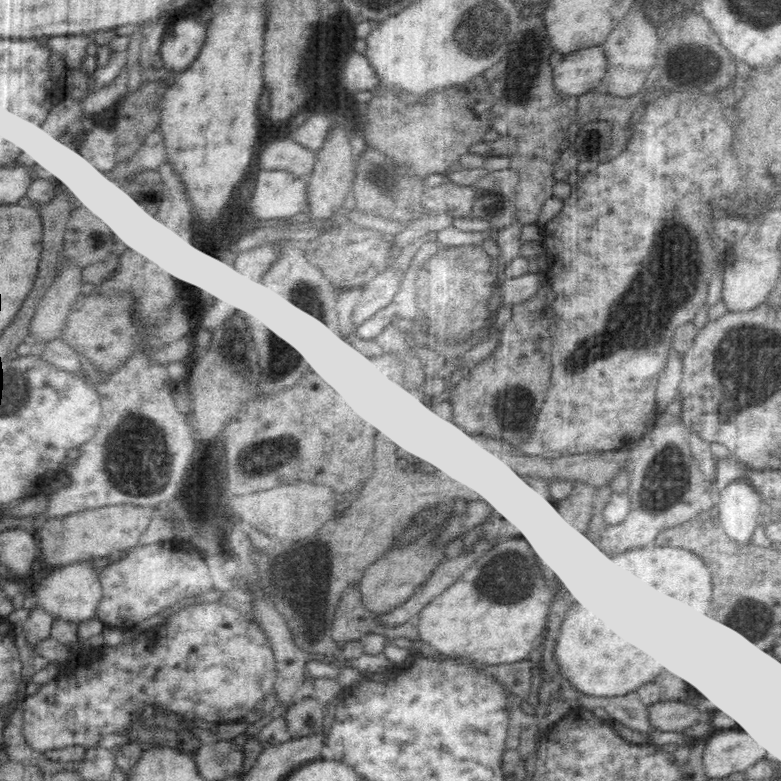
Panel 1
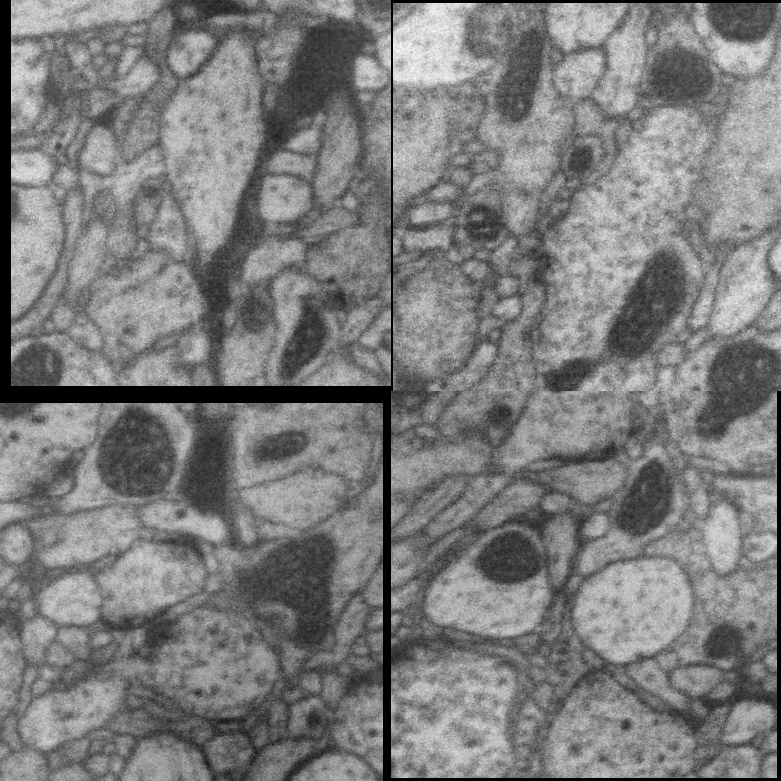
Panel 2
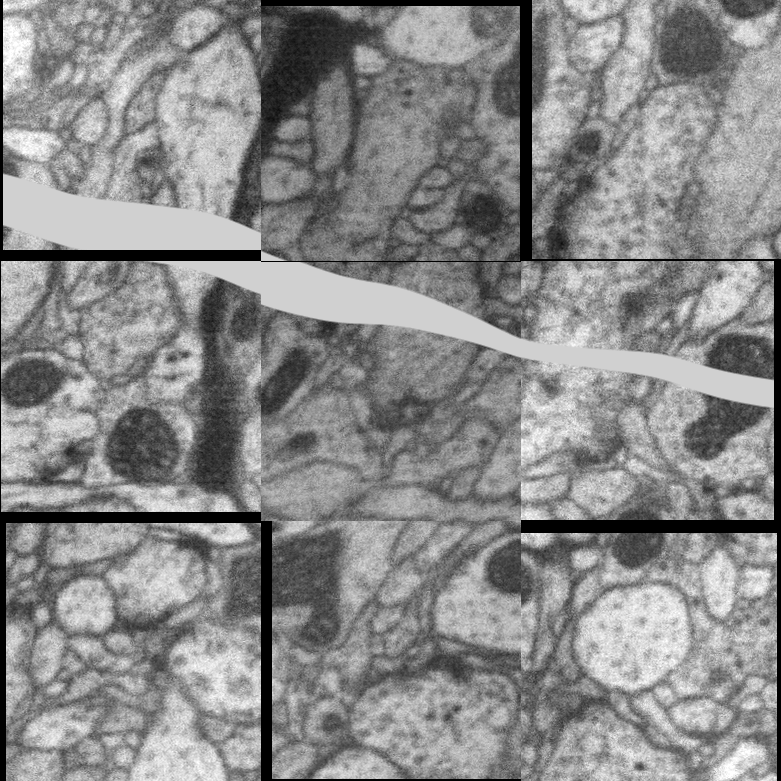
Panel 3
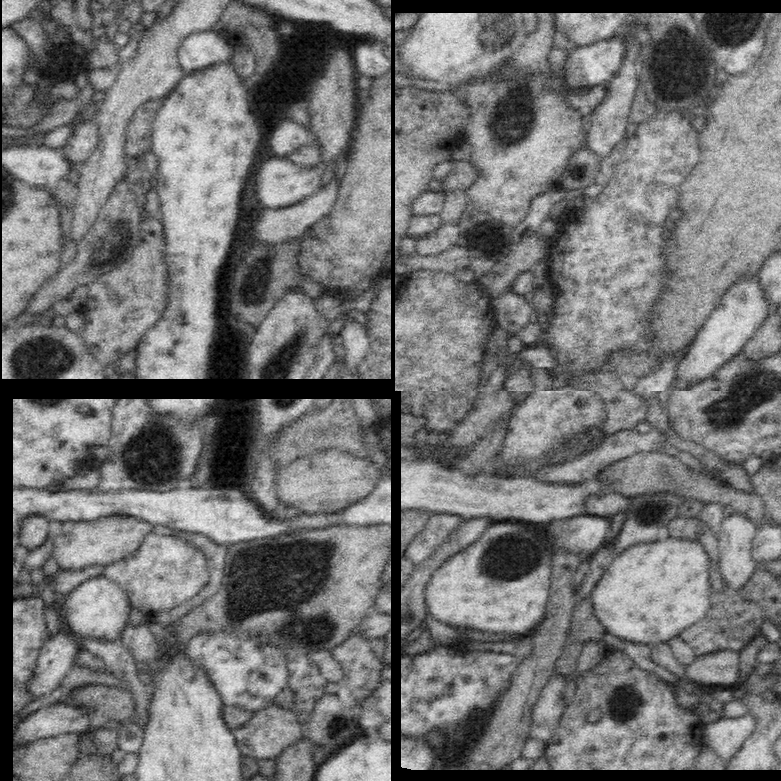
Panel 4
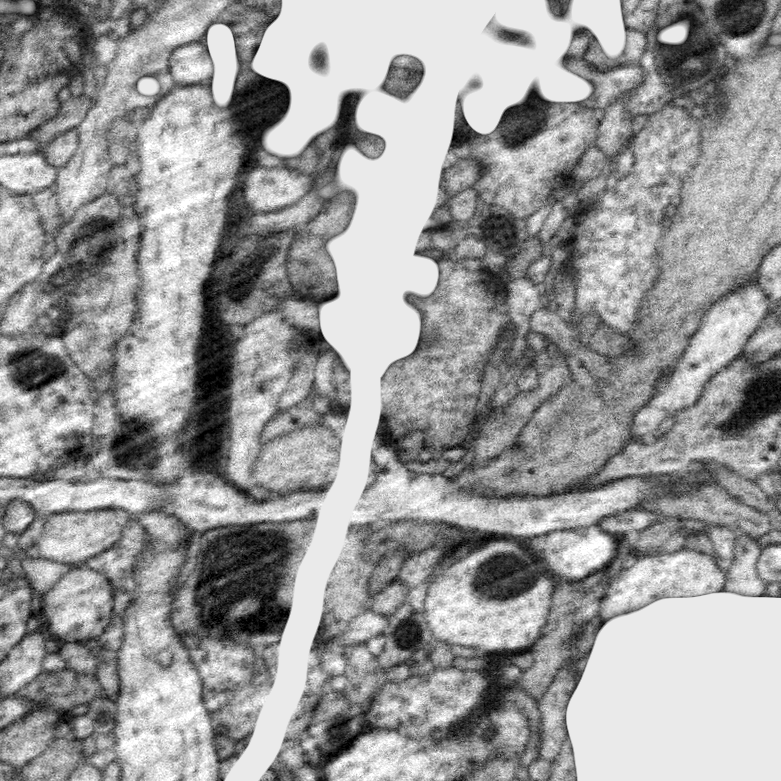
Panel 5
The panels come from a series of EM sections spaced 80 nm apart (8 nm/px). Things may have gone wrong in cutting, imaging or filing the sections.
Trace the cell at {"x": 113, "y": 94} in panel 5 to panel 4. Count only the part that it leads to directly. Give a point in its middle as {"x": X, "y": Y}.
{"x": 154, "y": 71}

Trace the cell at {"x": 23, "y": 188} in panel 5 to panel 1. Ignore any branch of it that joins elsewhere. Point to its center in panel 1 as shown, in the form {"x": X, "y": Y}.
{"x": 8, "y": 186}

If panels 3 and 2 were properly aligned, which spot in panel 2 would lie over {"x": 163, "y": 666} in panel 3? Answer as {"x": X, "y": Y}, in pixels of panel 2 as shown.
{"x": 152, "y": 662}

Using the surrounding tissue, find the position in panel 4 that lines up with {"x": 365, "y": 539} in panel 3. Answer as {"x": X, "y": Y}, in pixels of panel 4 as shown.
{"x": 367, "y": 543}

